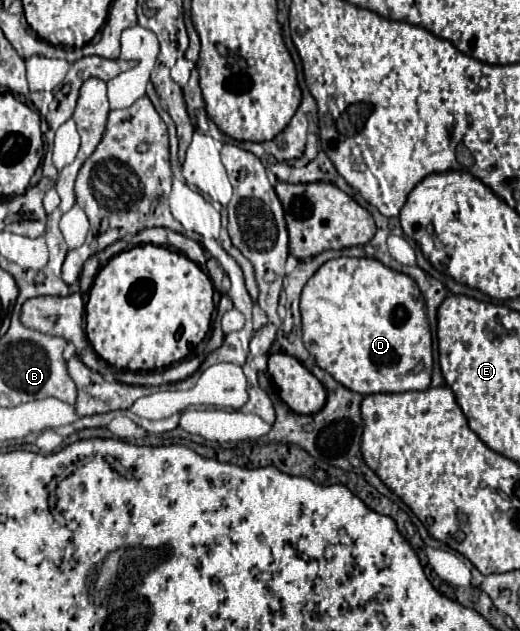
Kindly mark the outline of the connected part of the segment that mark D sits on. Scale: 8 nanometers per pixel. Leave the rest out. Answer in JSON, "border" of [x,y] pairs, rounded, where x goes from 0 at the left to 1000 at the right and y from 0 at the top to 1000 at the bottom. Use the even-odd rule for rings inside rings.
{"border":[[[648,409],[625,415],[587,450],[579,466],[583,542],[602,561],[610,580],[629,586],[663,615],[706,624],[760,624],[787,618],[821,618],[829,609],[833,552],[829,523],[817,494],[817,475],[802,450],[721,409]]]}

